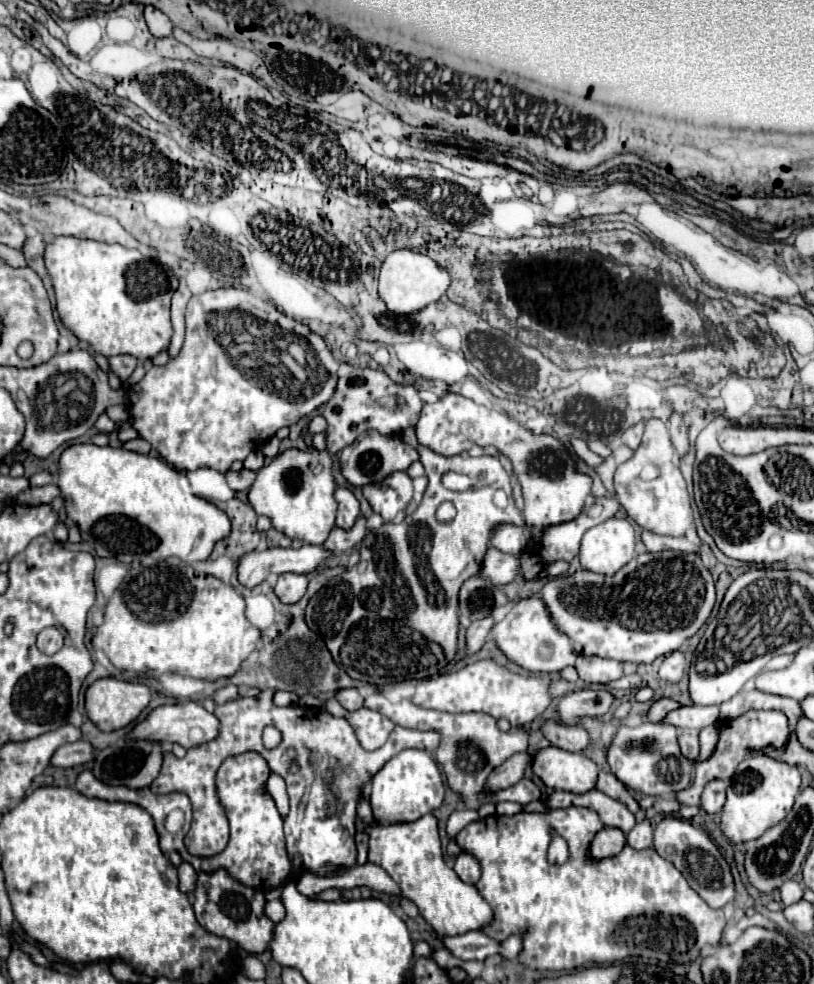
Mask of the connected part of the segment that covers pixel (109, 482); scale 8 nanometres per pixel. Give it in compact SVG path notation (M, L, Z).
M91 442L73 444L59 456L57 486L61 490L61 498L65 500L67 520L77 524L81 540L91 544L97 556L115 558L119 562L133 562L145 556L155 560L179 558L183 562L199 562L207 560L215 542L229 534L229 518L225 512L195 496L185 474L155 456L129 452L125 448L95 446Z

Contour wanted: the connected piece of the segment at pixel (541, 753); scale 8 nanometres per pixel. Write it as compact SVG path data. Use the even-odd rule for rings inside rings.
M557 746L537 750L531 758L531 770L547 788L583 794L595 788L599 768L583 754L567 752Z

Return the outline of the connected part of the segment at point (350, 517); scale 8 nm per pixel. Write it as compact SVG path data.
M337 488L335 490L335 500L339 504L337 508L337 526L339 528L351 528L355 518L359 516L359 502L353 496L349 488Z

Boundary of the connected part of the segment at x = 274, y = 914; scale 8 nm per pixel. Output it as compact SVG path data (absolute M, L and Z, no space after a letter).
M271 900L271 902L265 904L265 914L267 914L273 922L279 922L279 920L283 920L283 916L285 916L285 908L283 908L283 904L281 904L279 900Z

